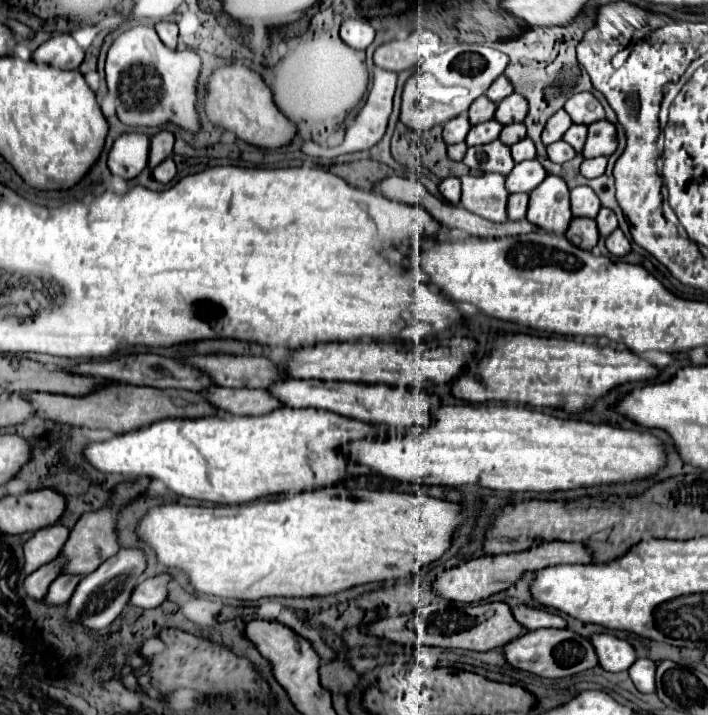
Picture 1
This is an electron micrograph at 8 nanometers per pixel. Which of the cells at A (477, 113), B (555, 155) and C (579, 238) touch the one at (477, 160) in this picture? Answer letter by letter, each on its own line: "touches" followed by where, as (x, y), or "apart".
A: apart
B: apart
C: apart

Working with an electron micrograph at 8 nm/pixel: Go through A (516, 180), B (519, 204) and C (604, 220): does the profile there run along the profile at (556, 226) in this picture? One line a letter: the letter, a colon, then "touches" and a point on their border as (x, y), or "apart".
A: touches (538, 185)
B: touches (527, 205)
C: apart

